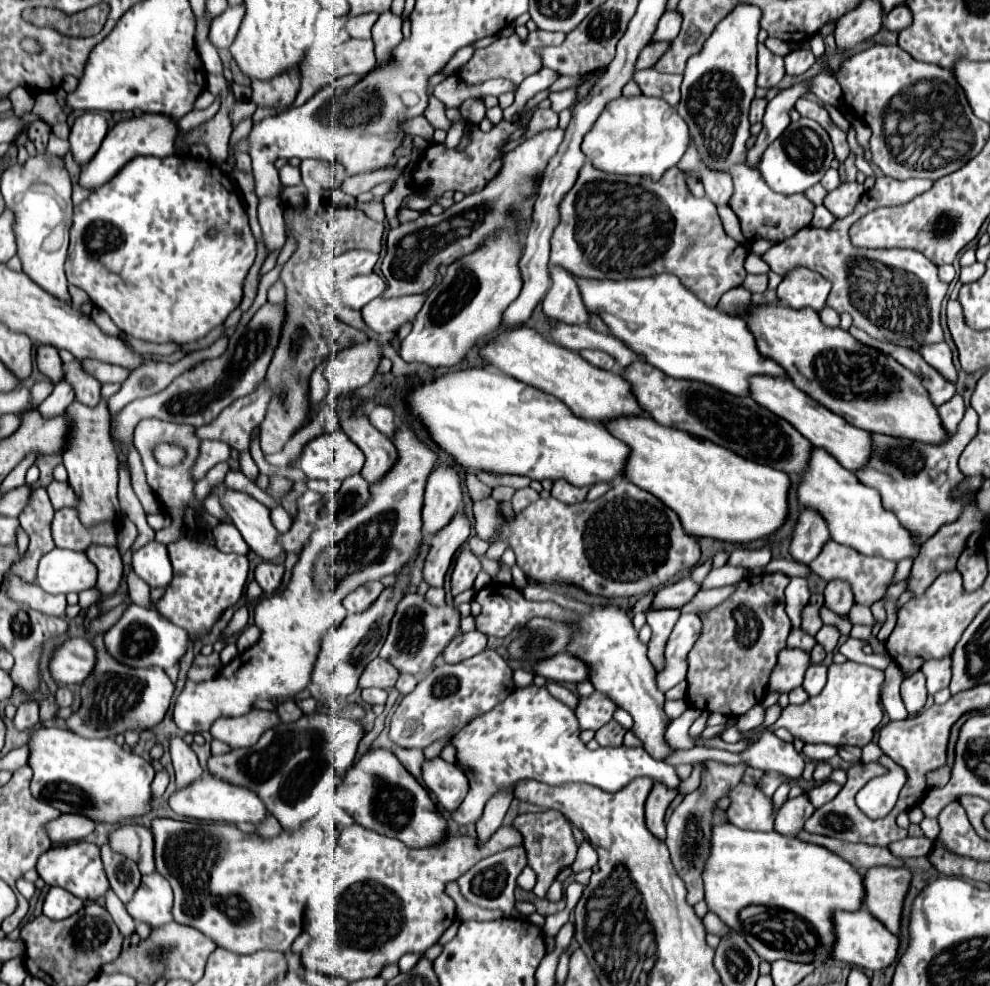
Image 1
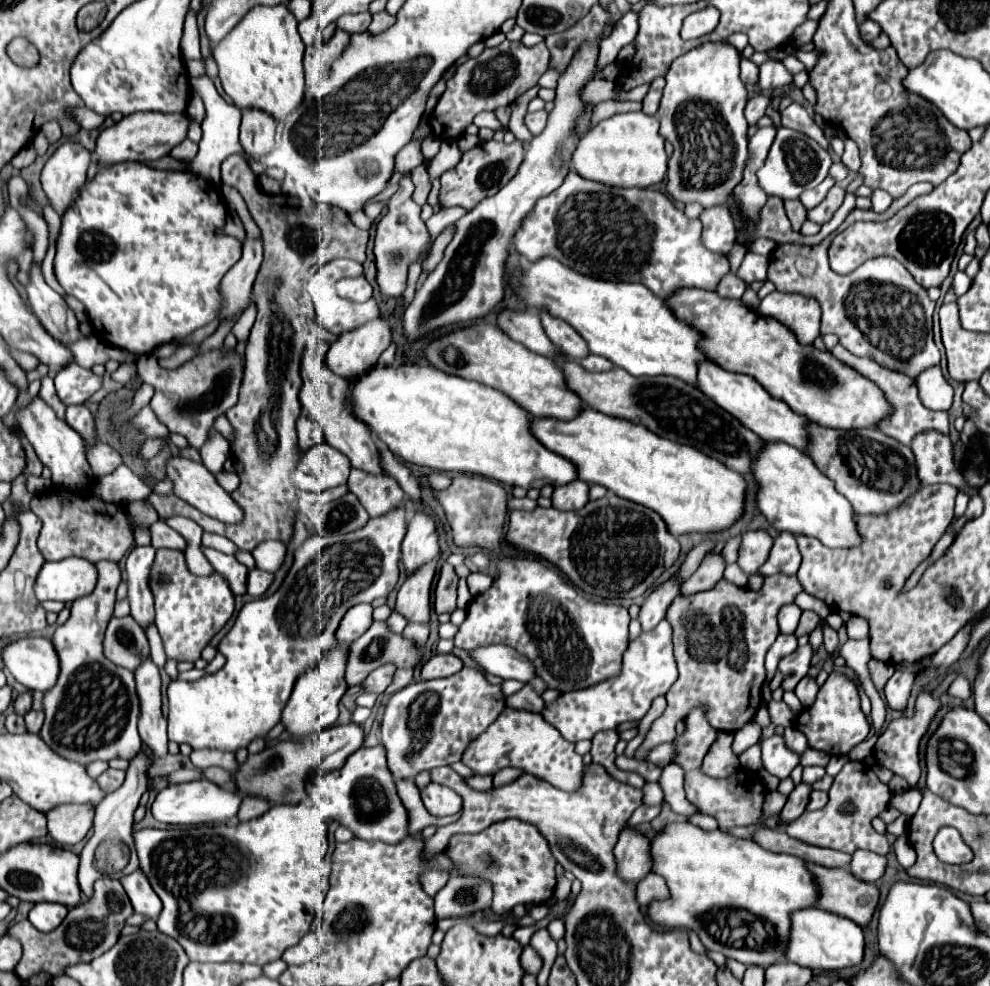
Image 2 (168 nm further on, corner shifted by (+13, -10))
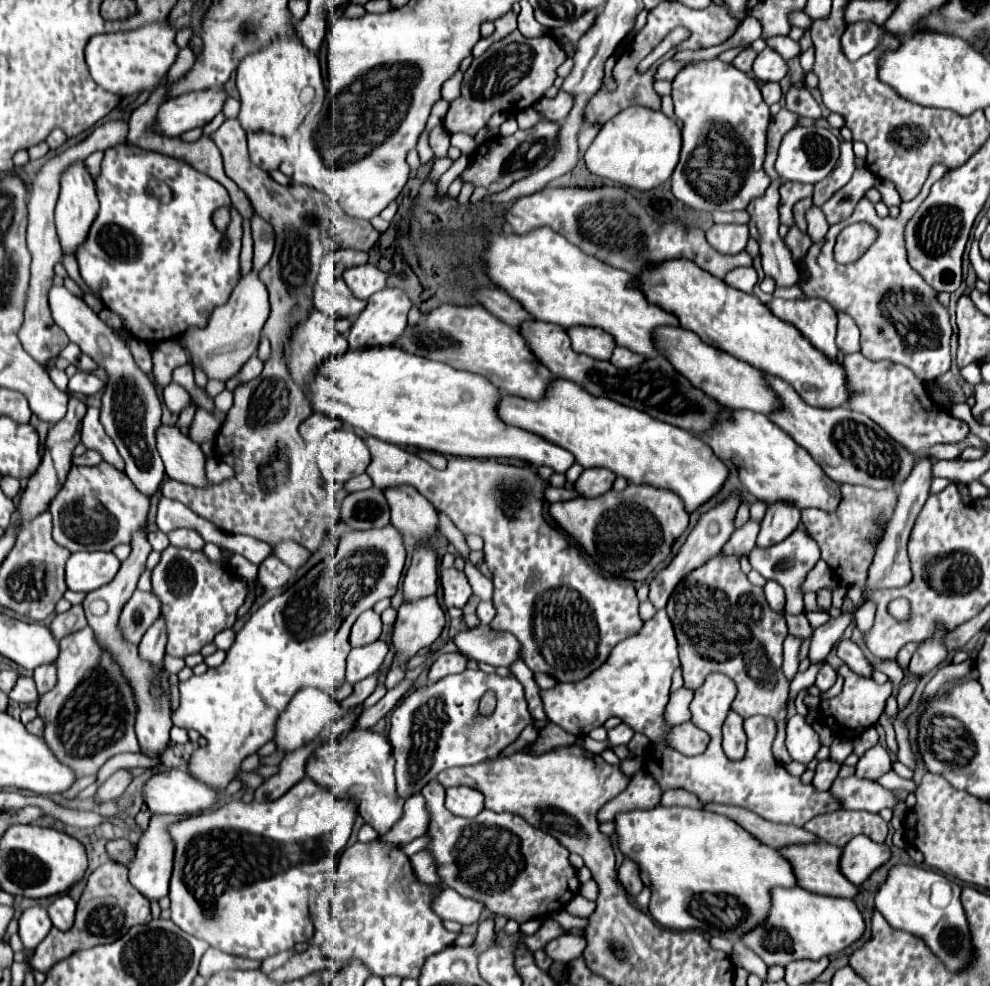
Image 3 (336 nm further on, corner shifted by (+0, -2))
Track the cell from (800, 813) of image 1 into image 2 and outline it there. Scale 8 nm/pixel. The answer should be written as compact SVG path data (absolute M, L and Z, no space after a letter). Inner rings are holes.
M800 783L800 785L794 787L794 791L788 795L788 801L786 801L784 809L778 815L780 817L780 827L788 827L788 823L796 821L804 813L810 791L812 791L812 787L804 785L804 783Z

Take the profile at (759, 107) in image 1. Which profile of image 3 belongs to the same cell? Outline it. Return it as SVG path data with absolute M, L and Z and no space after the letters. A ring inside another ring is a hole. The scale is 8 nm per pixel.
M763 83L761 85L761 93L763 93L763 101L767 105L773 105L781 99L781 87L779 83Z

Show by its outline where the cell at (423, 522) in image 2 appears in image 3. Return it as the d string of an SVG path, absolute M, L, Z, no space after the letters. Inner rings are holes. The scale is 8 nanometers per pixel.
M419 549L403 581L403 603L413 603L437 591L439 567L433 549Z

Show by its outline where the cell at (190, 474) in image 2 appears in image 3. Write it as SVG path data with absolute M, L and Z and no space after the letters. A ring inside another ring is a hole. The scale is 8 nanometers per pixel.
M161 425L157 429L157 451L165 463L169 479L189 483L193 487L209 485L205 479L205 457L201 447L175 425Z

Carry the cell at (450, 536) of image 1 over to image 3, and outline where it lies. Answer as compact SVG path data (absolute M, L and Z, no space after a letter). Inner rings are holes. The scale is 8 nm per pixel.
M435 595L425 597L417 603L405 603L405 605L399 607L397 619L395 619L395 625L393 625L393 635L391 635L391 645L395 649L395 655L393 655L393 665L387 671L387 681L385 681L387 689L395 687L405 677L405 667L407 667L409 659L415 657L417 651L421 651L423 647L429 647L441 635L443 625L445 625L445 613L439 607Z

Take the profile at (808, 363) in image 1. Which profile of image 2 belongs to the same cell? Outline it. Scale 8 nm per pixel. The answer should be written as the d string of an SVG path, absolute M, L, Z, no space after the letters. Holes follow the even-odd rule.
M686 289L674 293L672 299L666 299L666 303L680 319L692 323L698 331L704 333L704 343L700 343L700 347L706 351L706 355L712 361L716 361L720 367L728 371L752 375L772 397L782 399L796 413L808 417L808 421L820 427L842 429L842 431L870 429L876 427L880 421L888 419L888 415L892 415L892 403L884 399L884 391L880 391L876 383L864 379L864 375L840 363L830 351L818 351L814 345L802 345L796 333L792 333L790 327L782 325L774 317L760 315L752 309L746 309L746 305L742 305L740 301L722 299L714 291L704 291L704 289Z

